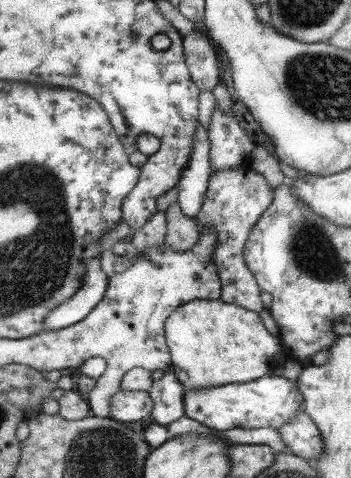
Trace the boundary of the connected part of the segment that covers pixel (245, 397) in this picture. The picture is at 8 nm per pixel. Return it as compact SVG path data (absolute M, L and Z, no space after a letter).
M276 374L266 375L258 380L247 383L234 383L218 387L187 389L186 391L186 412L189 418L200 422L201 424L204 424L209 428L215 429L216 431L228 431L233 430L234 428L253 430L254 428L267 428L268 426L279 430L282 426L285 426L286 424L289 424L292 420L295 420L295 418L297 418L298 416L298 413L300 413L300 409L302 409L302 407L307 408L307 404L308 400L306 400L306 396L304 396L304 392L302 392L302 388L300 388L300 384L297 380L290 380L290 378L286 378L286 376L284 375L280 376Z

